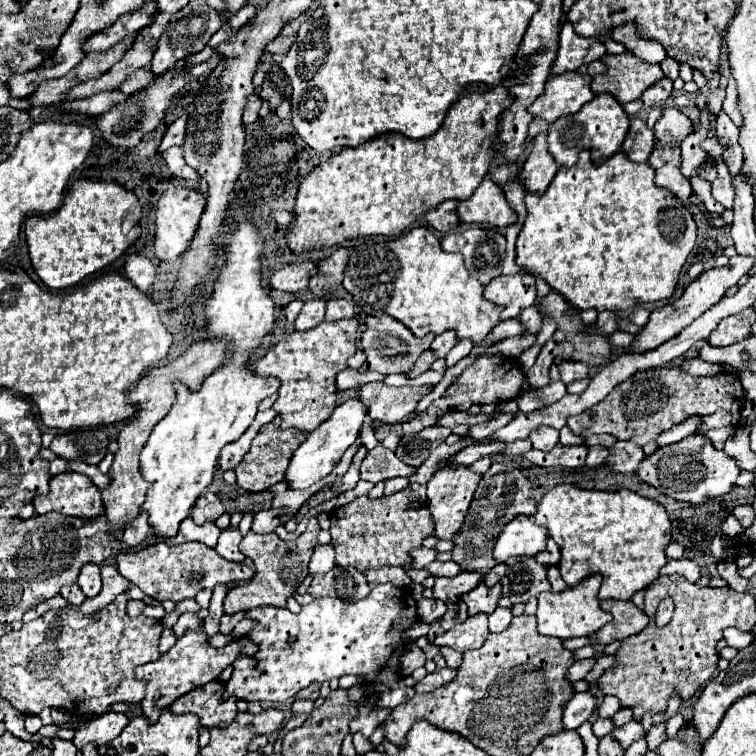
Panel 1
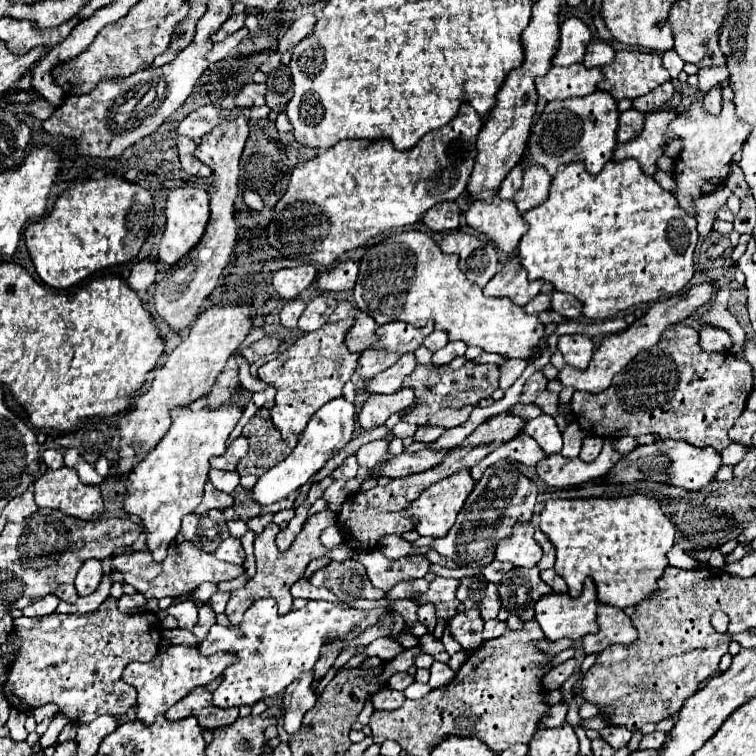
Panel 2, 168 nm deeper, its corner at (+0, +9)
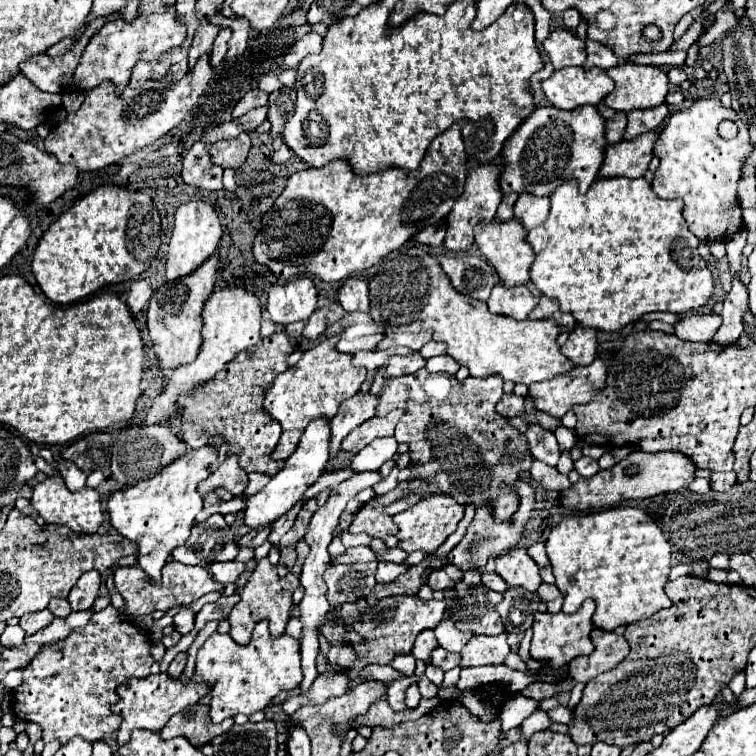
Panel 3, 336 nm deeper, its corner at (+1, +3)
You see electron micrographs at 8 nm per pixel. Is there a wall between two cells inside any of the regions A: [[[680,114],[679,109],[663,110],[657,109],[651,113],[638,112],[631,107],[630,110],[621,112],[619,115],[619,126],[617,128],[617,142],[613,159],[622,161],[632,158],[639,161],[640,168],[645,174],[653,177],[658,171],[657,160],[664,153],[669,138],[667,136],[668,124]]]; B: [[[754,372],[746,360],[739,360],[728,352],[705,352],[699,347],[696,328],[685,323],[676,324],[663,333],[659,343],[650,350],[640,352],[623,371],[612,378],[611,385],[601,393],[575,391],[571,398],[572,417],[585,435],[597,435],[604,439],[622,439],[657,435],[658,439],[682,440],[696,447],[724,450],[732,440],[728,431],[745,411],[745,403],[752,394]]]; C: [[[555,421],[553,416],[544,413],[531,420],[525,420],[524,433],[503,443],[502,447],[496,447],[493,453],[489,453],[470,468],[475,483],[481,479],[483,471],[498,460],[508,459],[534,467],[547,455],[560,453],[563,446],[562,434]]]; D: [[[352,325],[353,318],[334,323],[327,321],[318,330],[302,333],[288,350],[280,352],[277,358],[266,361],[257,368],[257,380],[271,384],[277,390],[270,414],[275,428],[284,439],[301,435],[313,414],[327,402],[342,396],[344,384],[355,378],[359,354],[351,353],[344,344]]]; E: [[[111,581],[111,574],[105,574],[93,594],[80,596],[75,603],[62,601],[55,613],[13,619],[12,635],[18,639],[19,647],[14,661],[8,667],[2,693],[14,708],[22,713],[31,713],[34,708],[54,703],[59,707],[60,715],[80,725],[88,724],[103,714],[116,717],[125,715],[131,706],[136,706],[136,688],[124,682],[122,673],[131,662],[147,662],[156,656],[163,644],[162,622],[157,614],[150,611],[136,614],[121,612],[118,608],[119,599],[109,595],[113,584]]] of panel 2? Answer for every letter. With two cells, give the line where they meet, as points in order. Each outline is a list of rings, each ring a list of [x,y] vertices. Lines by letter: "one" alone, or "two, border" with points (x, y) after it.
A: two, border (646, 113), (642, 130), (633, 139), (625, 143), (618, 143)
B: one
C: two, border (524, 433), (528, 434), (548, 454)
D: one
E: two, border (109, 595), (92, 611), (77, 614), (55, 612)

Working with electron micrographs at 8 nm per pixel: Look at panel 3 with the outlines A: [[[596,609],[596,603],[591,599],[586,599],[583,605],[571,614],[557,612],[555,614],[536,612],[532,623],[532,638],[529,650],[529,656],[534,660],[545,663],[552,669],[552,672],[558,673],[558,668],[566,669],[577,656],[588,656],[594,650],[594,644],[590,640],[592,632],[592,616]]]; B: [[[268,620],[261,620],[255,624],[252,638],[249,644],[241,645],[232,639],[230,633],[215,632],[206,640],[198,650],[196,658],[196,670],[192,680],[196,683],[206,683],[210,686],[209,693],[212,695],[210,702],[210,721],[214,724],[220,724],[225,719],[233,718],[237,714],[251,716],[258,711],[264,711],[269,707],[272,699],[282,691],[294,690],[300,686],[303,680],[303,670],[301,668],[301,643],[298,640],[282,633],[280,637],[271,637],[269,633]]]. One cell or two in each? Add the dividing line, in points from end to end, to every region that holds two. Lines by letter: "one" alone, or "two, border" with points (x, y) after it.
A: one
B: one

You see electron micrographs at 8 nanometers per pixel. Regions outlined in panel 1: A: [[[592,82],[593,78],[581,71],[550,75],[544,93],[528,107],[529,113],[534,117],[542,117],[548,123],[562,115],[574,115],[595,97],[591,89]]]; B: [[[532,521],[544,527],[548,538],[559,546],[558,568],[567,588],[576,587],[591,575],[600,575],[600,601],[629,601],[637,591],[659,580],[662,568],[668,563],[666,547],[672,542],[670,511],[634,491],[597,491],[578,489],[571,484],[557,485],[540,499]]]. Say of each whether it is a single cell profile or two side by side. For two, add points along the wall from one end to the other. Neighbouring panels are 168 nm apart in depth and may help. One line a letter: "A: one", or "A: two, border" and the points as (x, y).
A: one
B: one

